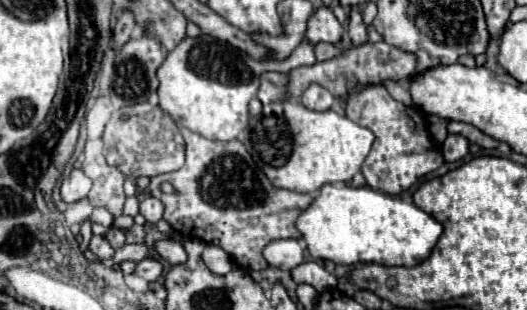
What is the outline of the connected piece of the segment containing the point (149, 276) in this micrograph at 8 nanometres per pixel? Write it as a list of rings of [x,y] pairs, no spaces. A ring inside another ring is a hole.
[[[147,257],[147,259],[143,259],[143,261],[137,263],[137,271],[135,273],[139,277],[147,279],[147,281],[157,281],[161,277],[161,273],[163,273],[163,265],[157,259]]]

